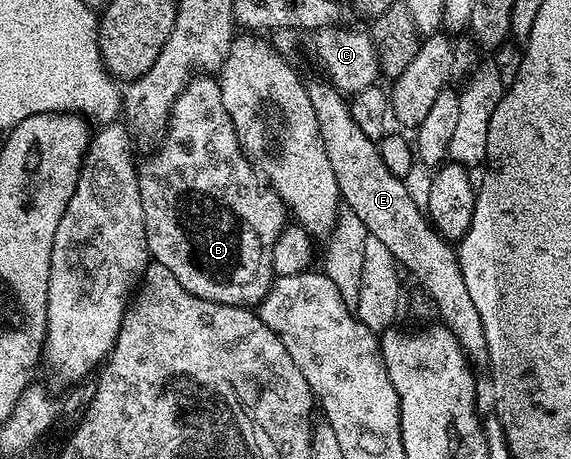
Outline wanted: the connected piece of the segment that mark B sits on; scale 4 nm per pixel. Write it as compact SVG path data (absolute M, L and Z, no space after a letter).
M200 73L188 80L180 96L172 102L168 126L152 153L138 167L149 256L166 265L174 273L174 281L194 293L194 297L235 307L259 304L274 278L272 246L286 226L286 208L241 151L222 105L220 84L211 74Z

